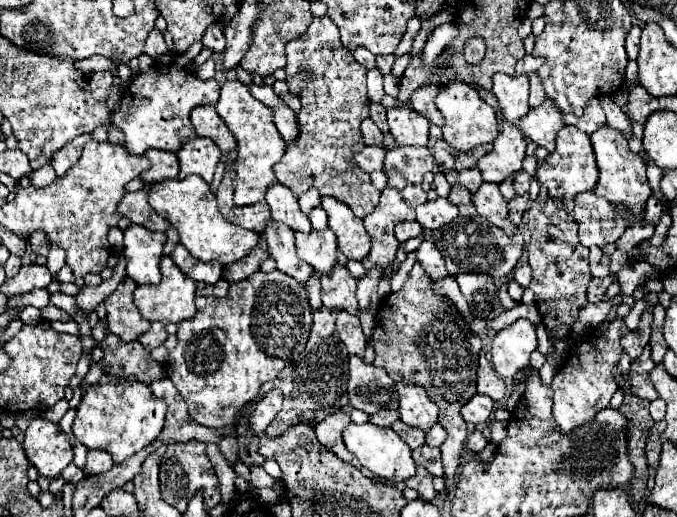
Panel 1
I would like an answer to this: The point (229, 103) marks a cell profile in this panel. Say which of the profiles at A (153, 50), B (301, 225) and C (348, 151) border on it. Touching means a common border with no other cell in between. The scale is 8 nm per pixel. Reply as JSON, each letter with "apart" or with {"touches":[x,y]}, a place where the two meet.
{"A":"apart","B":{"touches":[267,189]},"C":{"touches":[277,162]}}

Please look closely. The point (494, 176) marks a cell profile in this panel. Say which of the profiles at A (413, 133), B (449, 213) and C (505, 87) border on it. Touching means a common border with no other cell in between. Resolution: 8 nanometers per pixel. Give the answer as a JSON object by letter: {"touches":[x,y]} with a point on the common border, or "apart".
{"A":"apart","B":"apart","C":{"touches":[510,122]}}

